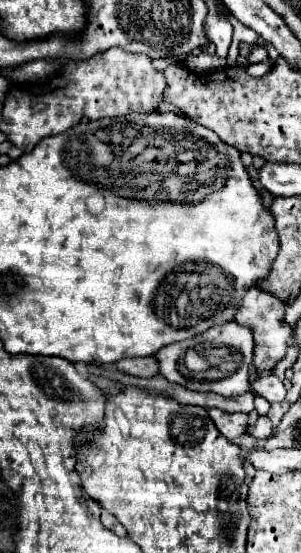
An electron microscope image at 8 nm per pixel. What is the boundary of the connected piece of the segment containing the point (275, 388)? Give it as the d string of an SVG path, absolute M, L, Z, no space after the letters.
M265 376L249 382L249 392L265 398L267 402L281 402L281 398L285 398L285 386L277 376Z

